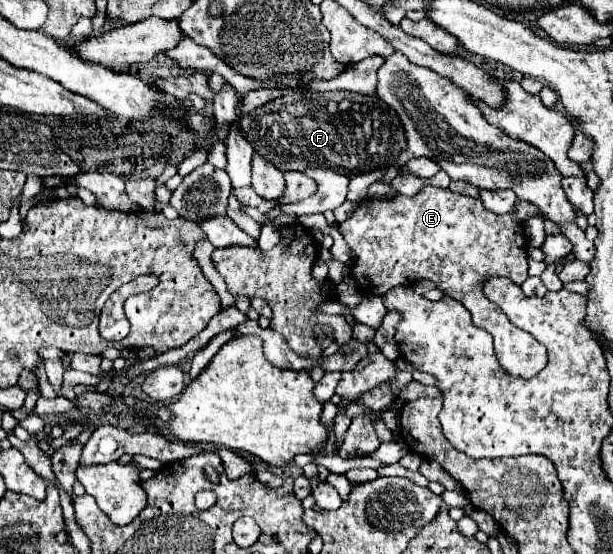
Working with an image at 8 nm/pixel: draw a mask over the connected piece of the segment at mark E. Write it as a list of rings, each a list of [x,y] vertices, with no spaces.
[[[426,184],[416,196],[396,196],[396,198],[366,198],[358,204],[354,214],[340,224],[340,234],[346,244],[354,252],[356,260],[352,262],[352,278],[360,286],[364,294],[384,296],[388,290],[396,286],[410,286],[416,280],[432,280],[438,288],[442,288],[448,296],[462,302],[472,312],[472,322],[478,328],[488,330],[494,336],[494,350],[500,366],[518,378],[536,376],[546,364],[546,348],[532,338],[522,328],[514,326],[500,306],[492,304],[484,298],[482,286],[490,278],[508,278],[514,284],[522,284],[528,278],[528,254],[526,254],[526,238],[524,238],[524,220],[530,214],[540,212],[534,204],[518,202],[516,214],[498,216],[484,208],[478,198],[456,194],[448,188],[434,188]]]

